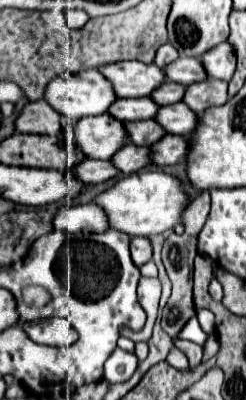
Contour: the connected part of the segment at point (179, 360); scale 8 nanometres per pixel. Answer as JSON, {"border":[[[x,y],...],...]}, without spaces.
{"border":[[[173,347],[170,350],[166,361],[178,370],[187,370],[189,367],[189,361],[187,357],[176,347]]]}

